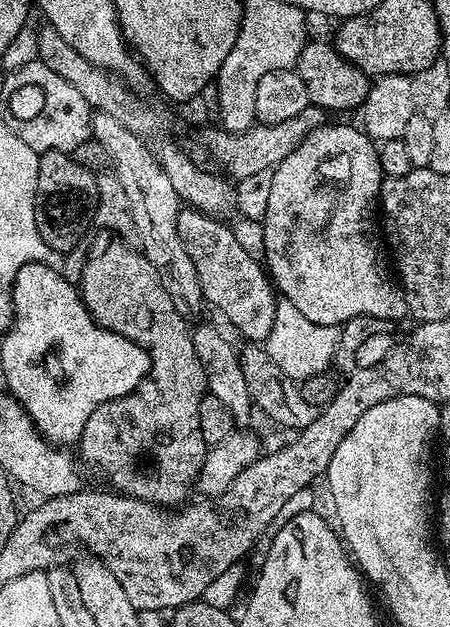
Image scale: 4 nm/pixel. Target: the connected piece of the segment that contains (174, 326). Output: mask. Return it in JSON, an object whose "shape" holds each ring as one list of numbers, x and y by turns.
{"shape":[[112,241,109,247,94,252,80,271,78,290,95,323,137,343,152,362,152,370,141,386,121,399,98,405,98,409,90,413,90,421,86,421,78,440,79,458,100,471,113,492,165,509,179,508,189,498,187,495,193,494,194,480,200,474,206,454,202,425,198,425,198,405,202,405,206,394,206,380,198,353,194,353,189,322,177,311,170,293,164,288,161,271,147,255,127,243]]}

